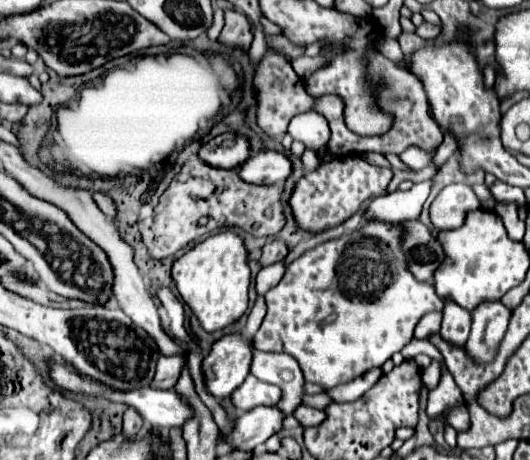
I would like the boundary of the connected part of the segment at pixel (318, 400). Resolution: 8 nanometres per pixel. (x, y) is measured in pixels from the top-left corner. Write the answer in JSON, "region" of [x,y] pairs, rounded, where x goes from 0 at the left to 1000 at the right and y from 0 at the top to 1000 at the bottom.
{"region":[[[606,854],[606,859],[579,859],[575,863],[575,880],[587,880],[587,885],[606,885],[606,889],[613,889],[617,880],[625,880],[628,876],[628,867],[621,863],[621,859],[613,859],[613,854]]]}

